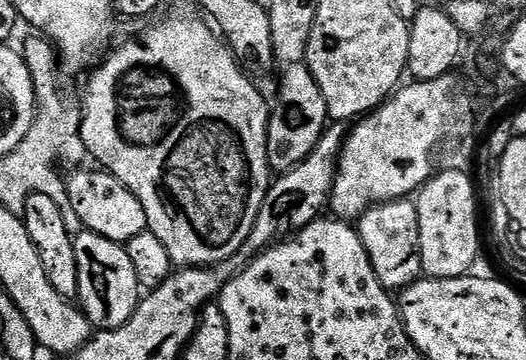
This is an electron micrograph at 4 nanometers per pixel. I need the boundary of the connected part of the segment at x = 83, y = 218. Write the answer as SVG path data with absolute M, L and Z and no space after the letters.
M83 170L72 171L75 173L72 176L68 175L65 183L67 185L67 193L69 194L69 202L86 231L96 232L97 234L101 234L101 238L109 238L113 242L124 246L133 238L137 238L137 234L148 231L145 210L141 206L141 202L137 202L134 194L116 176L110 176L108 172L102 170L94 170L95 172L79 171Z

